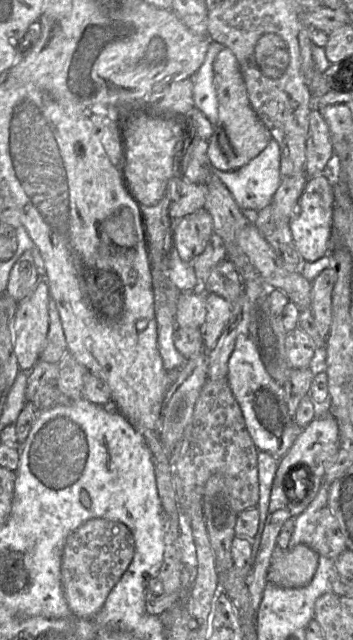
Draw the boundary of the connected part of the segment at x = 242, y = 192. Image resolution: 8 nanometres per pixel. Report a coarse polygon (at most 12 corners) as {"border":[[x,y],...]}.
{"border":[[271,138],[238,169],[211,167],[240,209],[270,205],[282,179]]}

